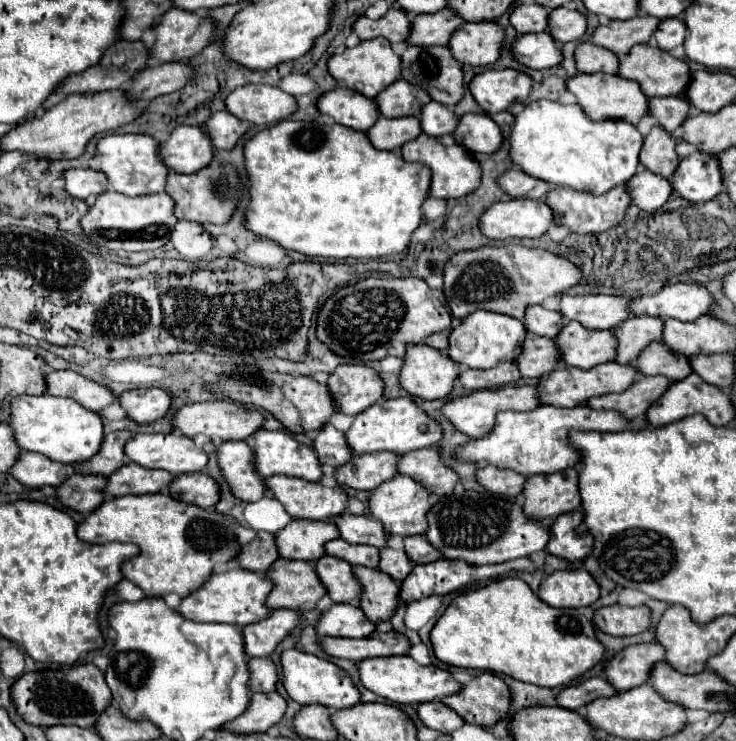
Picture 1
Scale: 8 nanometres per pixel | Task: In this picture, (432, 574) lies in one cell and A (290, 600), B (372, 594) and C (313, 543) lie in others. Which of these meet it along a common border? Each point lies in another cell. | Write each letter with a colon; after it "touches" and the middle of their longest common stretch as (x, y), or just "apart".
A: apart
B: touches (399, 593)
C: apart

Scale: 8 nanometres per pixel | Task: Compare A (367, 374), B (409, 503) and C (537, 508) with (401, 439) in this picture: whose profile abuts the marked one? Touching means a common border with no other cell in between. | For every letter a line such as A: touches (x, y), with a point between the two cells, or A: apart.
A: touches (370, 405)
B: apart
C: apart

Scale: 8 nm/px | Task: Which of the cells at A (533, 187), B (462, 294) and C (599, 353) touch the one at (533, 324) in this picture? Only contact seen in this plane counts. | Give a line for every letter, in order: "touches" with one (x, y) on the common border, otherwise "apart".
A: apart
B: touches (529, 307)
C: touches (560, 331)

